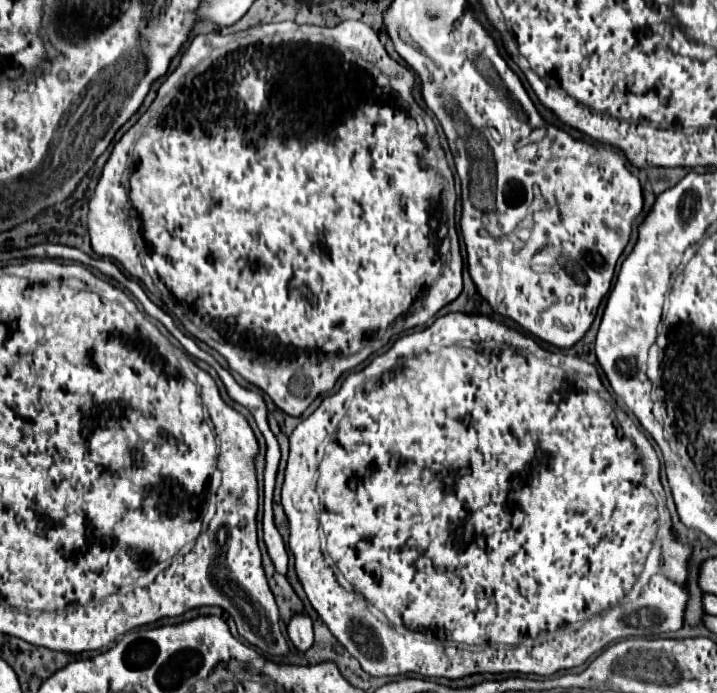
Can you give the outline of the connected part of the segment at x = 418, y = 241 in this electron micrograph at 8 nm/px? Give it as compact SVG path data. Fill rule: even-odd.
M282 21L282 23L254 25L254 27L246 29L246 31L228 35L214 32L196 35L186 53L182 55L180 67L170 73L160 86L155 100L144 113L144 119L139 119L116 143L116 147L113 148L104 166L102 177L98 181L98 187L96 187L96 193L90 199L90 211L88 211L88 235L90 235L90 241L92 241L94 253L100 255L100 257L116 259L132 277L140 279L150 293L154 293L156 297L162 299L168 313L176 315L174 307L176 307L176 301L178 301L178 305L184 309L182 315L178 315L182 319L182 325L184 327L190 327L190 325L198 327L198 329L186 329L190 335L204 341L208 347L216 349L228 361L232 371L236 371L242 379L246 379L248 383L262 389L274 401L274 405L278 409L282 409L286 415L300 417L320 393L330 391L334 387L336 379L344 371L350 371L356 365L360 365L362 361L366 361L374 351L382 349L390 341L390 337L398 335L400 331L424 325L444 305L452 303L462 293L462 255L460 255L460 245L458 245L458 237L456 237L456 229L454 229L454 205L456 205L454 177L452 177L452 171L450 171L448 161L444 157L444 151L440 147L440 139L438 139L434 121L432 121L430 115L426 115L422 109L416 107L416 101L412 97L412 87L414 87L412 71L408 67L400 65L398 61L394 61L392 57L388 57L388 53L384 49L384 45L380 43L378 35L368 25L364 25L360 21L342 21L336 27L314 27L314 25L298 25L298 23L292 23L292 21Z

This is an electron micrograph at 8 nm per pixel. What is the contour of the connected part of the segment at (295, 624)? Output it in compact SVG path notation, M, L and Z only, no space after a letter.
M294 615L292 621L288 623L288 637L300 653L306 653L314 643L310 617L308 615Z

